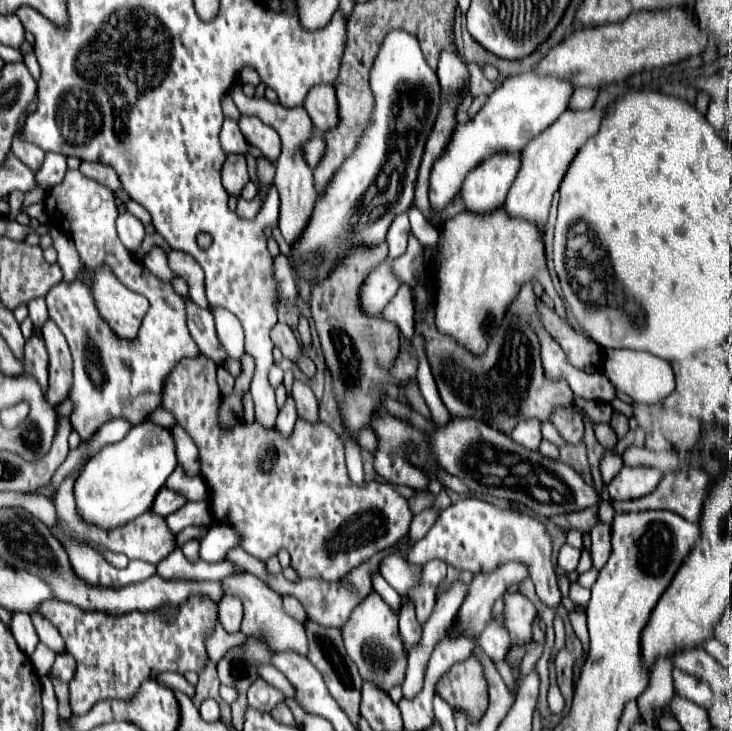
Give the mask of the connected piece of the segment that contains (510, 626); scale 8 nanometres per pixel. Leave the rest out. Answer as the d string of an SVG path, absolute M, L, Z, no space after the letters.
M507 592L503 596L505 608L503 608L503 628L509 632L511 644L509 650L525 644L527 640L531 640L531 622L535 618L535 608L533 604L519 592Z

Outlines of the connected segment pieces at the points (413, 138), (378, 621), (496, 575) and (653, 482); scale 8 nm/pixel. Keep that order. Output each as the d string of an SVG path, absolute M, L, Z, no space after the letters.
M391 30L385 36L379 48L379 54L375 56L371 74L369 74L369 88L375 96L371 124L367 124L367 130L359 138L355 152L343 162L343 166L335 172L331 184L317 198L315 212L309 220L309 226L305 228L301 240L291 250L291 258L295 260L297 270L291 268L291 262L287 256L281 254L275 258L275 276L279 282L279 304L291 304L299 298L295 276L303 276L309 282L313 282L315 278L325 276L335 266L335 260L347 252L347 248L355 248L355 244L359 246L361 244L363 246L381 244L387 236L387 228L391 226L391 220L395 220L399 212L407 212L413 204L413 182L417 180L417 168L421 162L421 154L423 154L425 142L435 124L435 118L439 114L439 104L441 104L441 86L439 86L437 74L425 62L415 36L407 34L405 30Z
M371 592L357 604L345 626L341 626L341 636L347 648L347 656L351 656L351 660L357 664L363 682L379 684L383 692L389 692L393 686L403 684L407 654L403 648L403 640L399 636L399 616L389 604L383 602L379 594Z
M505 562L493 572L475 574L469 584L467 600L457 614L457 622L465 626L469 636L475 638L491 620L493 602L503 596L511 584L523 582L527 576L529 572L523 562Z
M623 466L621 472L609 482L607 490L611 500L635 500L641 498L659 484L663 472L649 466Z

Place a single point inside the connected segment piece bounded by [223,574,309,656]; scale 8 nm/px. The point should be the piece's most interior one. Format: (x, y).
(265, 620)

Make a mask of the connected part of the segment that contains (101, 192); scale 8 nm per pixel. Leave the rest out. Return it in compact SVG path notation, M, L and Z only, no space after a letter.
M69 170L65 174L65 180L49 190L45 208L49 222L57 228L63 228L63 232L73 238L81 262L89 270L99 264L111 266L117 278L127 288L143 294L151 302L149 314L145 314L143 318L139 336L135 340L123 340L115 336L101 320L95 310L93 296L81 280L77 280L75 284L57 284L45 298L49 318L61 328L73 354L75 380L69 398L75 404L75 412L71 416L71 424L81 442L85 442L109 420L123 418L131 426L147 420L157 408L161 408L163 384L173 372L175 364L179 364L181 358L195 358L201 352L199 348L195 348L195 342L187 332L185 300L173 290L171 284L161 282L143 264L135 262L133 254L121 244L115 230L119 212L115 206L115 196L109 188L85 178L79 170Z

